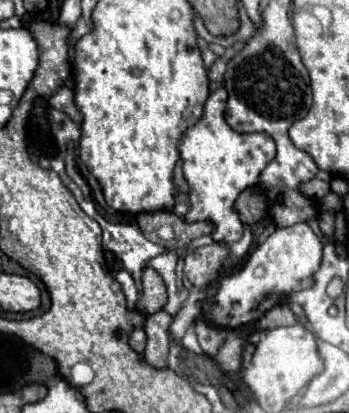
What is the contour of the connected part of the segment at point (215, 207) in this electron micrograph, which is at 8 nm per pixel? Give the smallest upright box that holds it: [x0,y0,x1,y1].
[178,88,276,244]

